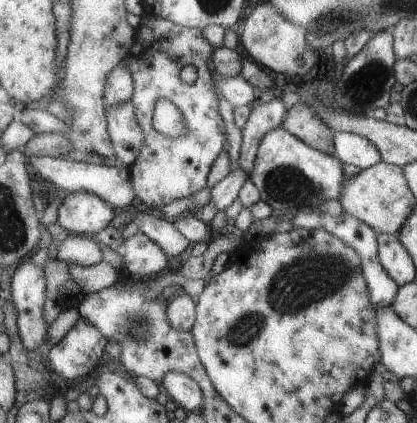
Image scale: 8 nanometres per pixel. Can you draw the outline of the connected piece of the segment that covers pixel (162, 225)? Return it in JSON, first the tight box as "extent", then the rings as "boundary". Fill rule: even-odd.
{"extent":[136,208,190,257],"boundary":[[[140,208],[136,219],[139,231],[158,243],[169,257],[181,255],[190,241],[175,227],[174,223],[147,213]]]}

